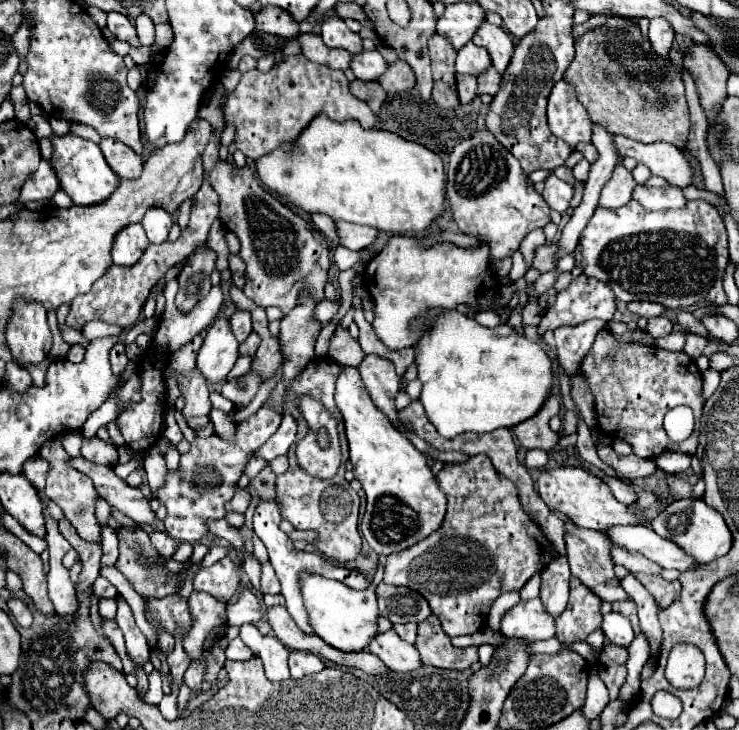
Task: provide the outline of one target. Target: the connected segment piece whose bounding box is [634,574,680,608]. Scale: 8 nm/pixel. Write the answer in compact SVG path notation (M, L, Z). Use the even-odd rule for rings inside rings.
M634 574L638 578L640 584L644 584L652 596L656 598L656 602L662 608L668 608L678 596L680 596L680 582L666 582L662 576L652 576L652 574Z

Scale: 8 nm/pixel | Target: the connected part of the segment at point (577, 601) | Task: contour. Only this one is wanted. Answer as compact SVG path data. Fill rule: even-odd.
M572 576L570 600L566 610L556 618L558 640L570 646L574 640L586 640L586 636L598 630L602 624L600 598Z

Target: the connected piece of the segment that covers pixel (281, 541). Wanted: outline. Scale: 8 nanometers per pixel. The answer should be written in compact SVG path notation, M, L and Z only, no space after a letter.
M270 500L270 502L260 502L256 506L256 512L254 512L254 532L256 536L262 540L262 544L266 546L268 550L268 556L270 556L270 564L274 566L276 570L276 576L282 584L282 596L286 600L286 608L290 612L290 616L296 620L296 624L300 624L300 628L308 634L312 634L312 626L308 622L308 612L304 608L304 602L302 602L302 594L300 594L300 574L302 572L310 572L310 574L320 574L324 578L332 578L332 580L338 580L342 584L346 584L348 588L354 588L354 590L364 590L368 588L370 584L370 578L358 570L348 570L344 566L334 566L326 560L322 560L318 554L314 552L300 552L294 548L292 540L280 530L280 504L276 500Z

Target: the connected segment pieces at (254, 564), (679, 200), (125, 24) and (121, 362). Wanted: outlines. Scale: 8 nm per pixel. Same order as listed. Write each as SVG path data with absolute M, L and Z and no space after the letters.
M252 554L244 558L244 572L248 574L254 588L260 588L260 566L262 566L260 560L256 560Z
M636 186L634 200L640 200L640 204L648 210L668 210L668 208L684 208L686 198L682 190L674 186L664 186L664 188L646 188L646 186Z
M110 12L108 14L108 30L122 42L128 42L130 46L138 48L140 40L136 36L136 28L132 26L132 22L126 16L120 16L118 12Z
M118 342L112 352L110 352L110 364L112 364L112 372L114 374L122 374L122 370L128 366L128 358L126 358L126 350L124 350L124 344Z

